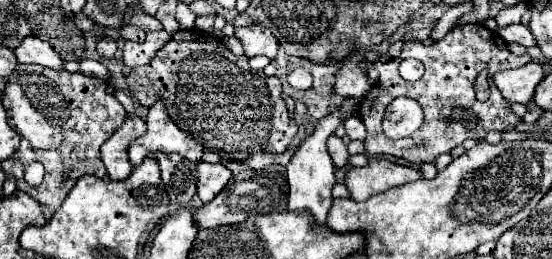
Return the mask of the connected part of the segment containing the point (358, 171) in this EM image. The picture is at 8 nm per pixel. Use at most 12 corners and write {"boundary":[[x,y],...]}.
{"boundary":[[370,160],[346,172],[352,200],[420,180],[418,168]]}

